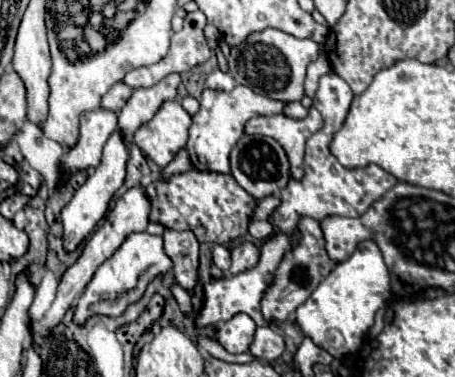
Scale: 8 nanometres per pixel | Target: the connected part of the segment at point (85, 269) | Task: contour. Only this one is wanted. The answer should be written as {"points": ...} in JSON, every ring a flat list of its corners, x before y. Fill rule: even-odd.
{"points":[[133,187,129,189,113,207,113,211,105,217,105,223,91,235,91,239,85,243,81,257,77,259,77,263,73,267,69,267,69,271,65,271,59,289,57,289,57,297,51,305,51,309,45,313,45,317,41,321,37,321,33,325,33,335,41,337,41,335,49,335,49,331,63,319,65,311,73,305,73,301,81,295,81,291,85,289,85,285,89,283,89,279,93,279,97,267,101,263,105,263,105,259,109,259,109,255,113,255,113,251,117,251,117,247,127,239,127,235,137,233,137,231,145,231,147,223,149,223,149,211,151,211,151,199,145,195,143,187]]}

